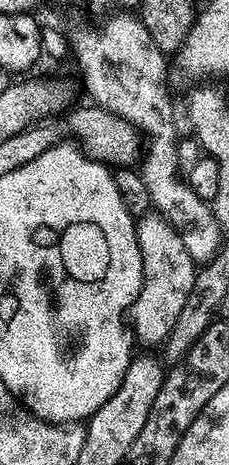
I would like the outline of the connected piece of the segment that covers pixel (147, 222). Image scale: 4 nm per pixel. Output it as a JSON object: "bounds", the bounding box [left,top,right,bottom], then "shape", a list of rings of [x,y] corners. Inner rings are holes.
{"bounds":[131,210,198,346],"shape":[[[150,210],[136,221],[136,226],[145,280],[131,309],[131,330],[140,343],[142,340],[145,344],[161,346],[171,334],[175,318],[179,318],[179,310],[183,310],[183,302],[187,302],[187,294],[191,294],[198,269],[181,235],[160,212]]]}

